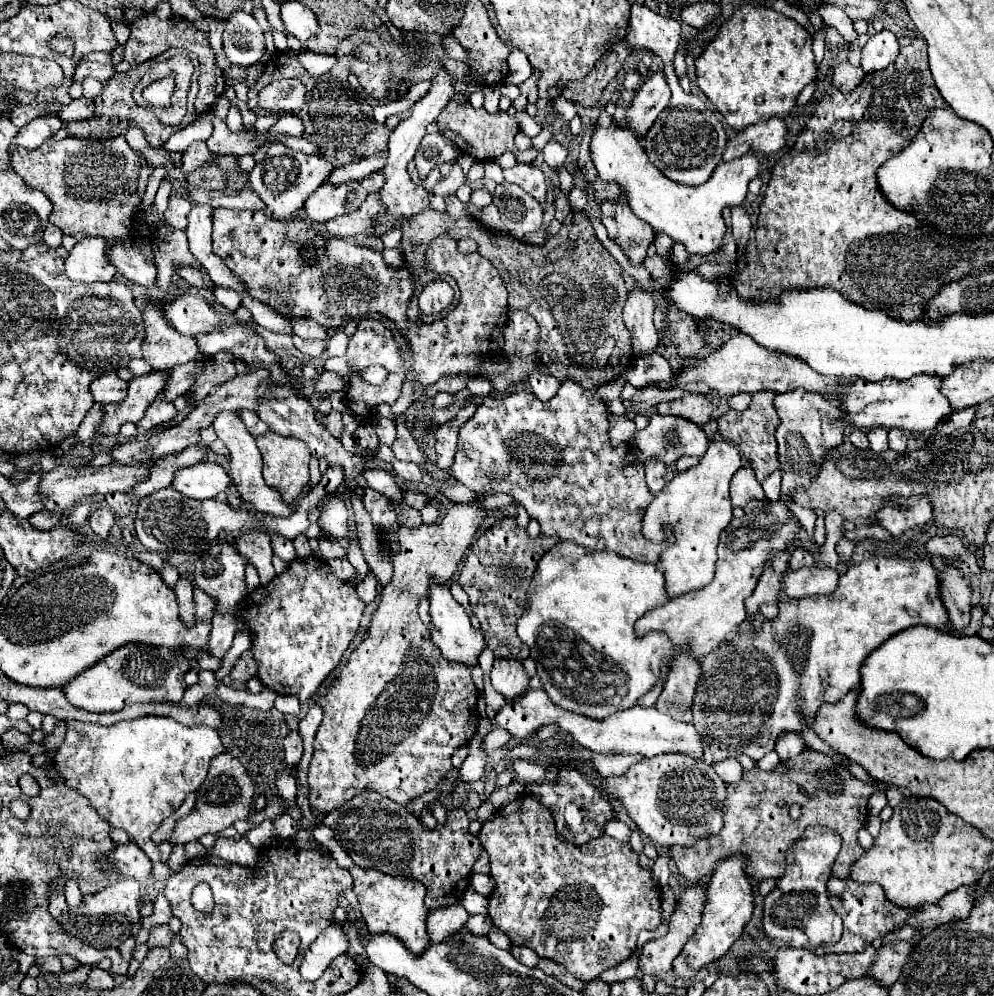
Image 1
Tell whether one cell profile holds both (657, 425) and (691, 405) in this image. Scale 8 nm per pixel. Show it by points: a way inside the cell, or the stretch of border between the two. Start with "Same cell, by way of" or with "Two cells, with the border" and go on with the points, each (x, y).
Two cells, with the border (657, 412), (659, 415), (662, 416), (679, 416), (680, 418), (689, 420), (691, 423), (694, 423), (695, 425), (698, 424), (698, 426), (702, 427)

